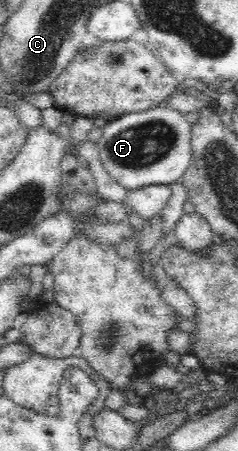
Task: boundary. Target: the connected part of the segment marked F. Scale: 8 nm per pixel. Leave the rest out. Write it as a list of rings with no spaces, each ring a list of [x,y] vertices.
[[[153,106],[145,111],[126,113],[108,120],[95,147],[109,176],[126,190],[150,185],[170,185],[186,172],[191,163],[191,125],[184,114],[169,106]]]

